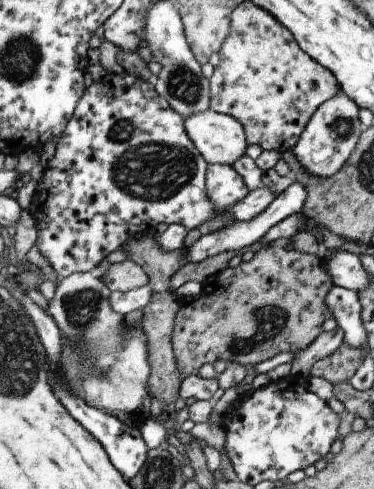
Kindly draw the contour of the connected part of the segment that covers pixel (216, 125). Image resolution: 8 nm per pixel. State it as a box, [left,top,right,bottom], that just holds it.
[183,112,247,166]

